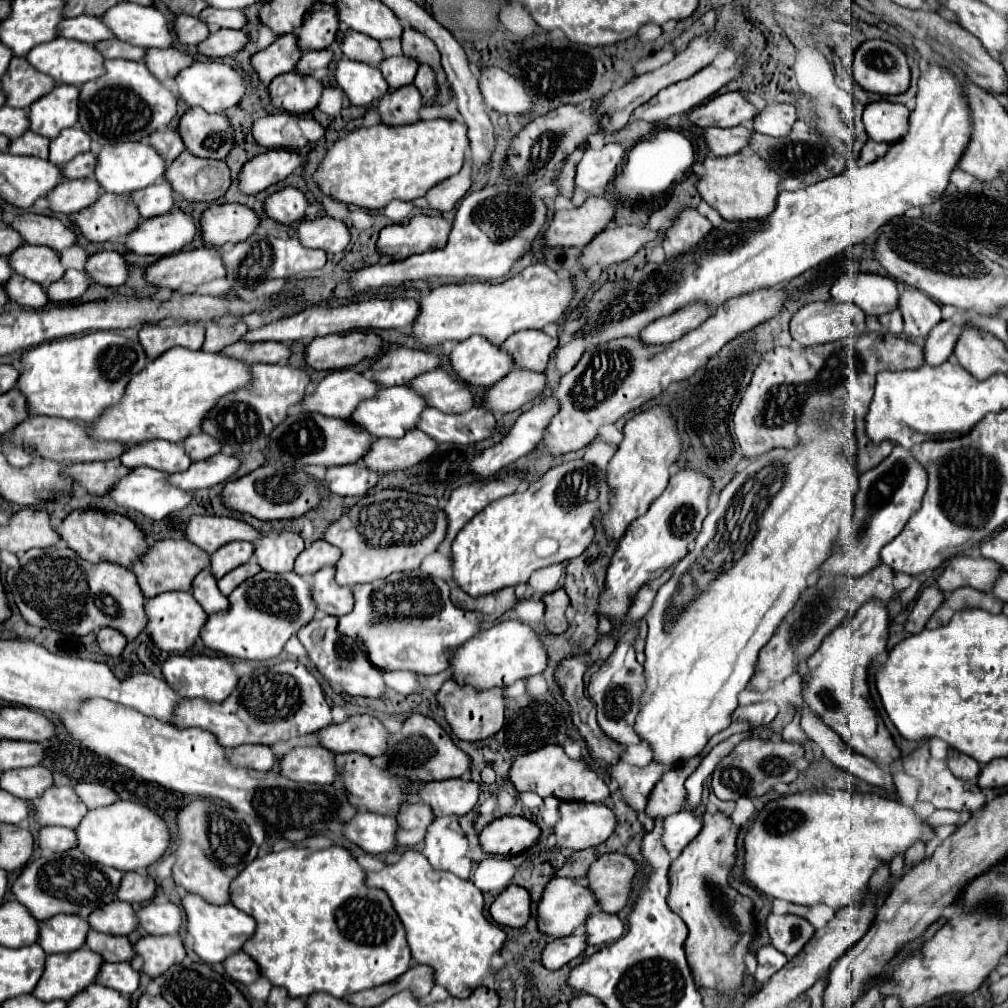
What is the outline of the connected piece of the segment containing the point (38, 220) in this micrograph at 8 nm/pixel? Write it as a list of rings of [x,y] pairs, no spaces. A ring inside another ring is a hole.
[[[21,214],[9,226],[21,230],[21,236],[27,244],[43,244],[57,252],[77,244],[77,234],[55,216]]]

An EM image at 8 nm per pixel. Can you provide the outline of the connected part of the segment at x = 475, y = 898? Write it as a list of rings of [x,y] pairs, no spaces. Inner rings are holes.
[[[407,850],[399,862],[389,864],[381,872],[367,872],[367,884],[383,888],[391,902],[393,908],[397,910],[405,930],[407,930],[407,942],[411,948],[411,956],[417,964],[427,964],[435,970],[435,982],[443,986],[451,996],[455,998],[469,998],[475,988],[483,986],[483,980],[487,976],[495,976],[495,968],[491,966],[491,958],[501,952],[507,934],[493,922],[489,922],[483,914],[485,908],[485,898],[483,892],[477,890],[477,886],[471,880],[461,880],[451,872],[435,870],[429,860],[417,852],[417,850]]]

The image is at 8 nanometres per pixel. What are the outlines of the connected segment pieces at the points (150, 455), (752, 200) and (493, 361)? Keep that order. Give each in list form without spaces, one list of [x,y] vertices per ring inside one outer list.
[[[149,440],[143,444],[131,446],[129,450],[125,450],[125,454],[121,454],[121,462],[129,468],[149,466],[169,474],[183,472],[193,464],[191,456],[185,452],[181,444],[173,444],[165,440]]]
[[[741,152],[729,158],[705,158],[705,176],[697,182],[697,190],[701,198],[713,206],[725,220],[729,222],[745,222],[745,220],[765,220],[771,216],[779,196],[781,176],[771,170],[769,162],[757,156],[755,152]]]
[[[471,336],[471,338],[463,340],[463,342],[459,342],[451,352],[451,364],[453,364],[455,372],[457,372],[457,376],[463,382],[473,384],[473,386],[493,386],[495,382],[505,378],[515,368],[513,356],[509,352],[501,350],[499,346],[491,344],[485,336]]]

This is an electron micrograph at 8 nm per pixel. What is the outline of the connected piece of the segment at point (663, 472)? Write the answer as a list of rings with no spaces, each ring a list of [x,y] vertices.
[[[653,406],[649,412],[635,414],[623,428],[623,442],[607,466],[607,482],[613,490],[613,504],[603,516],[603,526],[609,538],[619,540],[627,526],[643,516],[651,502],[667,488],[669,468],[681,456],[683,444],[677,432],[677,422],[667,406]]]

